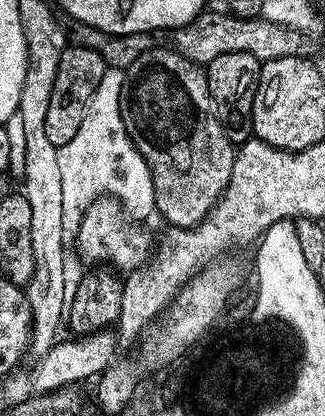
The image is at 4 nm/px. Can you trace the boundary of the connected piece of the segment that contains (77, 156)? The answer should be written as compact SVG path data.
M105 67L102 82L98 82L82 118L82 126L78 126L78 134L74 134L66 146L56 149L62 173L62 226L65 233L75 233L84 211L102 196L119 200L121 208L136 222L144 222L148 215L156 212L152 171L128 137L124 125L122 97L125 92L125 69Z

